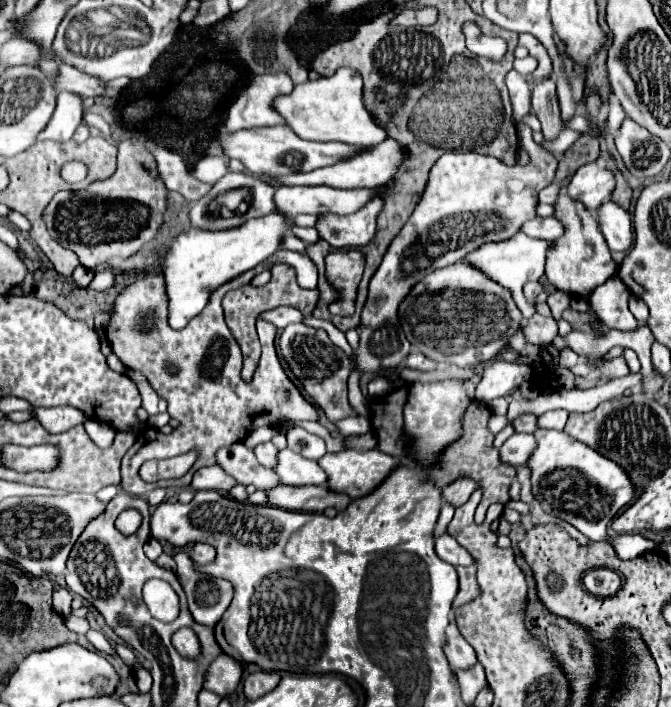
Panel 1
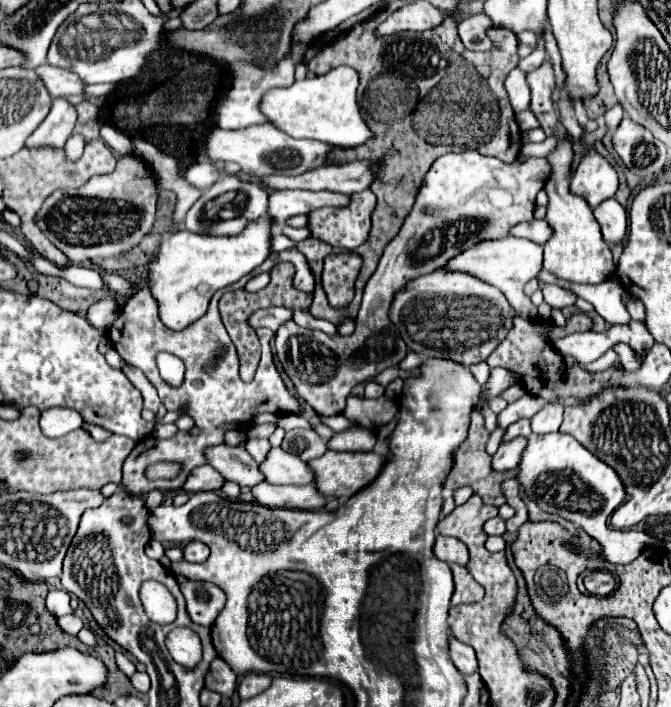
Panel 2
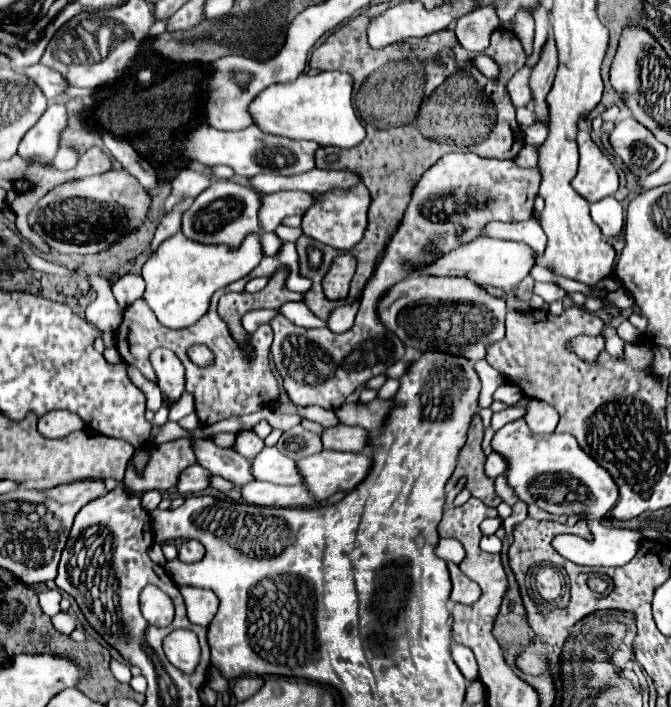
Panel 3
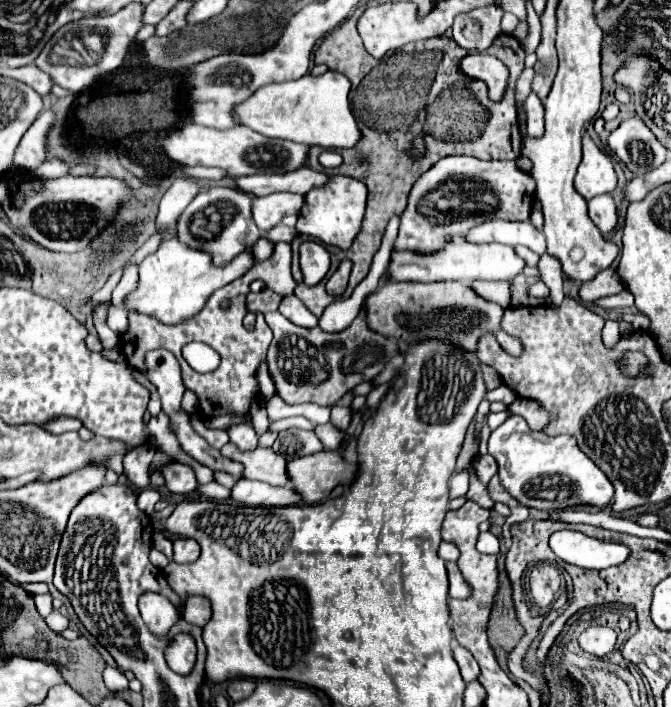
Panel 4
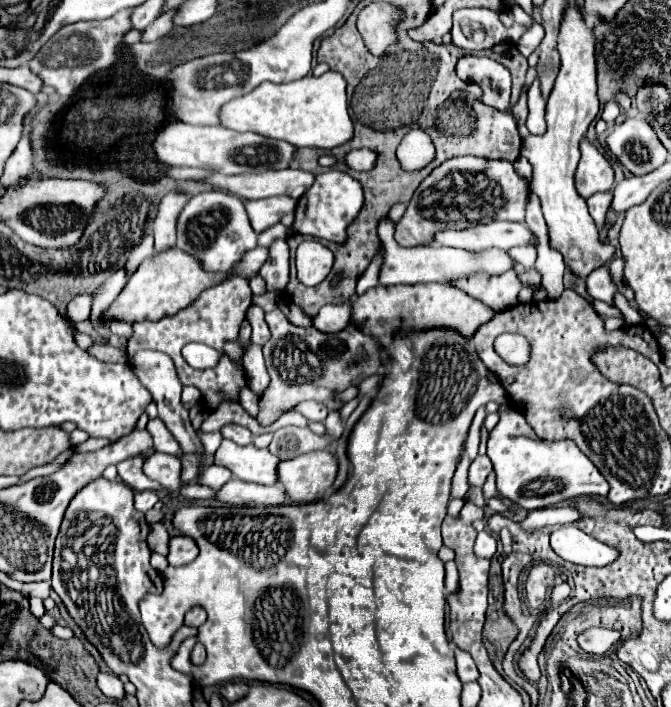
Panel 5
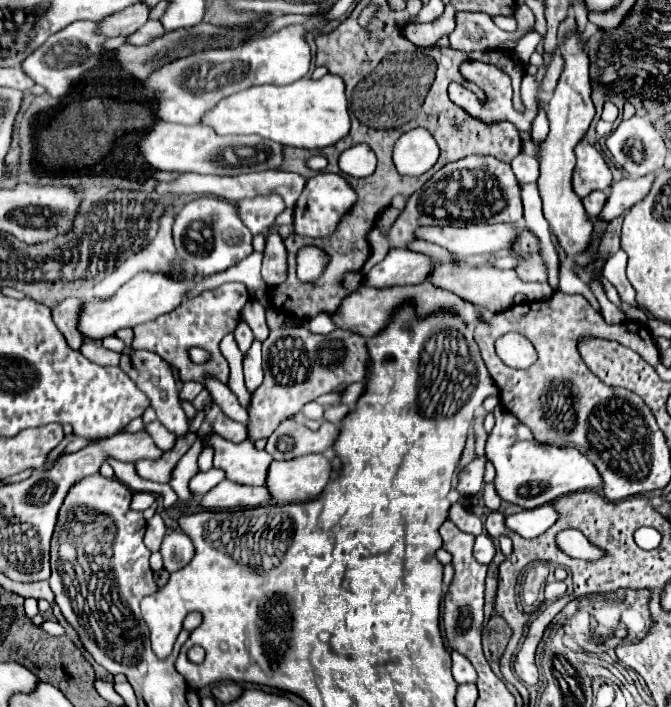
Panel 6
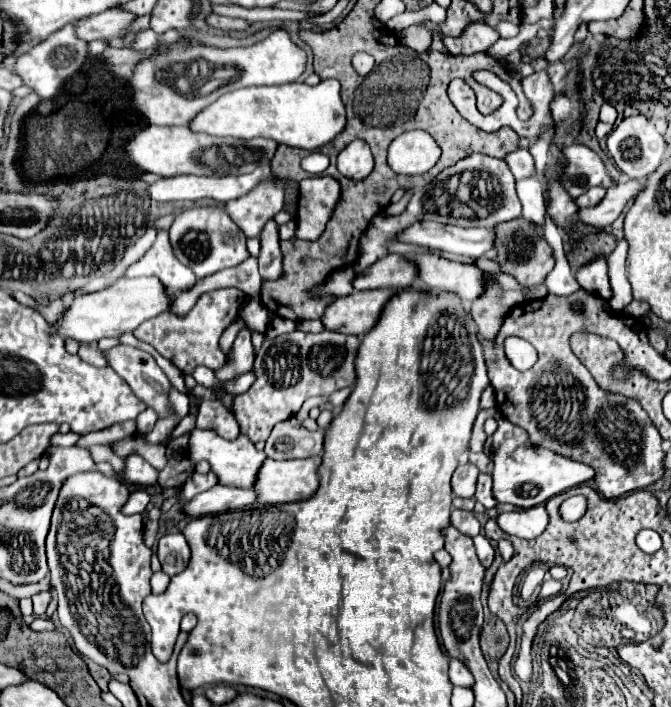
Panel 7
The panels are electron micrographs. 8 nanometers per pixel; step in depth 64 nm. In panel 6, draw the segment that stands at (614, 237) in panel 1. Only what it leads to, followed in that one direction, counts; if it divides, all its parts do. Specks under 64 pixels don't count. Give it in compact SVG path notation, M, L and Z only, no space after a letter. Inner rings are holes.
M594 190L586 198L582 198L582 204L584 204L584 208L590 216L596 216L596 212L600 212L600 208L604 206L606 198L608 198L608 190L606 192L604 190Z

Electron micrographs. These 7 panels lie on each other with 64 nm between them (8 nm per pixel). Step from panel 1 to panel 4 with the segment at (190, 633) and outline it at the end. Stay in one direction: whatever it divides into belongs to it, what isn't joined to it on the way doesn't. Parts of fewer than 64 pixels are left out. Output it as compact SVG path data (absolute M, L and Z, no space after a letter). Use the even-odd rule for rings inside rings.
M178 634L166 650L169 667L181 675L190 674L196 662L196 644L190 634Z

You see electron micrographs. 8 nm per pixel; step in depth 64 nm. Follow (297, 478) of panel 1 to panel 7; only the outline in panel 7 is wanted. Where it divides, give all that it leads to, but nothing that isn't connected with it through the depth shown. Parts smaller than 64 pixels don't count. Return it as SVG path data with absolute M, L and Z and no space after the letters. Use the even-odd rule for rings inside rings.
M194 430L188 442L188 458L196 466L202 460L210 464L210 470L216 474L218 484L222 486L234 486L234 488L252 488L252 480L256 478L256 468L266 460L264 452L258 452L254 444L248 440L248 436L240 434L236 440L224 440L216 436L212 430Z

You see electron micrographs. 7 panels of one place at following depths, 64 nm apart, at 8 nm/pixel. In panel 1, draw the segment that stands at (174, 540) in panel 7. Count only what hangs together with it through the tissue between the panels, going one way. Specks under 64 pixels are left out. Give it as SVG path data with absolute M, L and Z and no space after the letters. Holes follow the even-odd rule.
M194 544L190 550L190 558L192 562L196 562L198 566L208 564L212 558L216 556L216 550L210 544Z

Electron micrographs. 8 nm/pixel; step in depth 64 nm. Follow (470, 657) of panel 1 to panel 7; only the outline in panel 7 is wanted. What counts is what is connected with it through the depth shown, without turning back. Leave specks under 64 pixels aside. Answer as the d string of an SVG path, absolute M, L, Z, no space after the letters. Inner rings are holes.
M452 658L450 660L450 682L454 684L454 686L464 686L464 688L470 688L472 684L474 684L474 678L472 678L472 674L470 674L470 670L460 662L460 660L456 660L456 658Z

